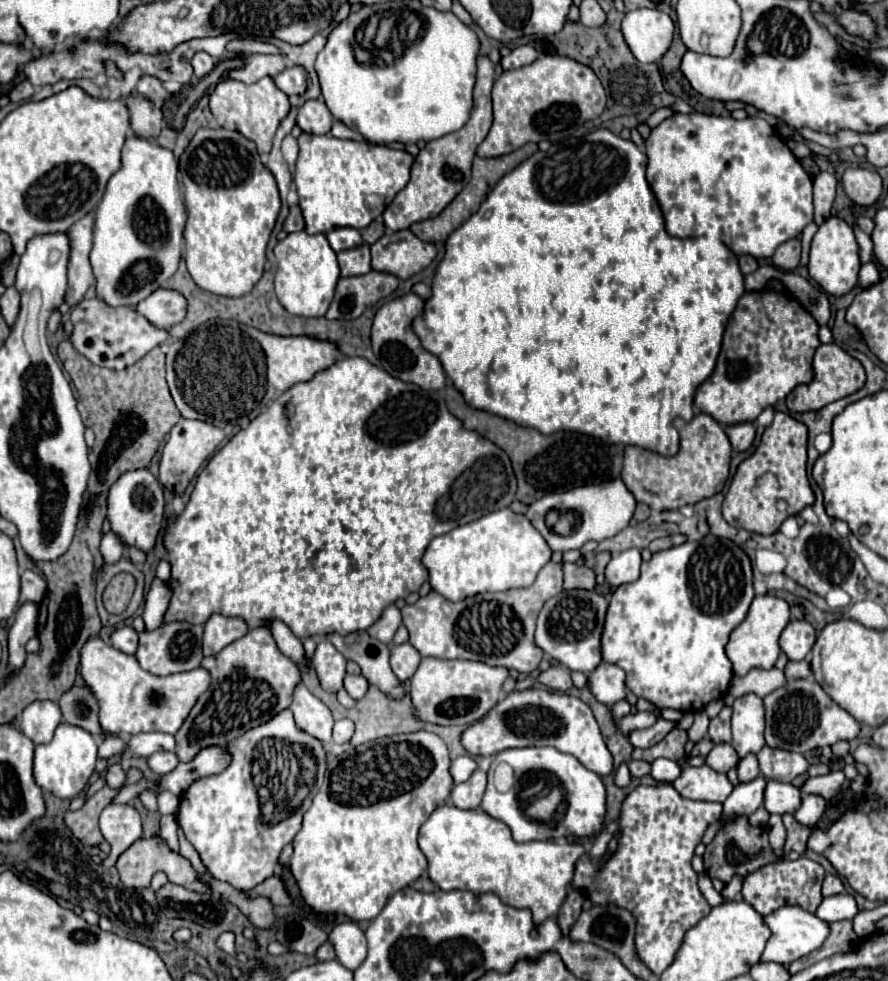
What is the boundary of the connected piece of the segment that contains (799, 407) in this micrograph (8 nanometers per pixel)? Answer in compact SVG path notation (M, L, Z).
M820 344L816 348L812 368L814 368L814 382L800 384L798 388L794 388L794 396L792 396L792 392L790 392L790 396L786 396L786 406L790 412L820 410L826 404L836 402L838 398L844 398L848 394L858 392L866 382L866 374L864 374L862 364L836 344Z

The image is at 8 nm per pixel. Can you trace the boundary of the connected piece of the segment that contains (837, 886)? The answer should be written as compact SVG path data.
M826 874L824 876L824 884L822 884L822 894L824 896L836 896L836 894L842 894L844 892L844 886L842 886L842 880L836 876L836 874Z

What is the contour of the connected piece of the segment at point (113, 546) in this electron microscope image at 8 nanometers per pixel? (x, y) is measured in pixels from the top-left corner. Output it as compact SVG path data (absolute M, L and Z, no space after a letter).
M108 532L102 536L102 544L100 544L100 552L104 556L104 562L106 564L114 564L122 558L124 554L124 544L118 540L118 536L114 532Z

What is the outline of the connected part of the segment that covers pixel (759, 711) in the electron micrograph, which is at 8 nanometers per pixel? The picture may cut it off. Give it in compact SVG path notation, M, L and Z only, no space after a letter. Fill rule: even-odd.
M746 694L732 704L732 746L740 758L764 746L764 704L756 694Z

